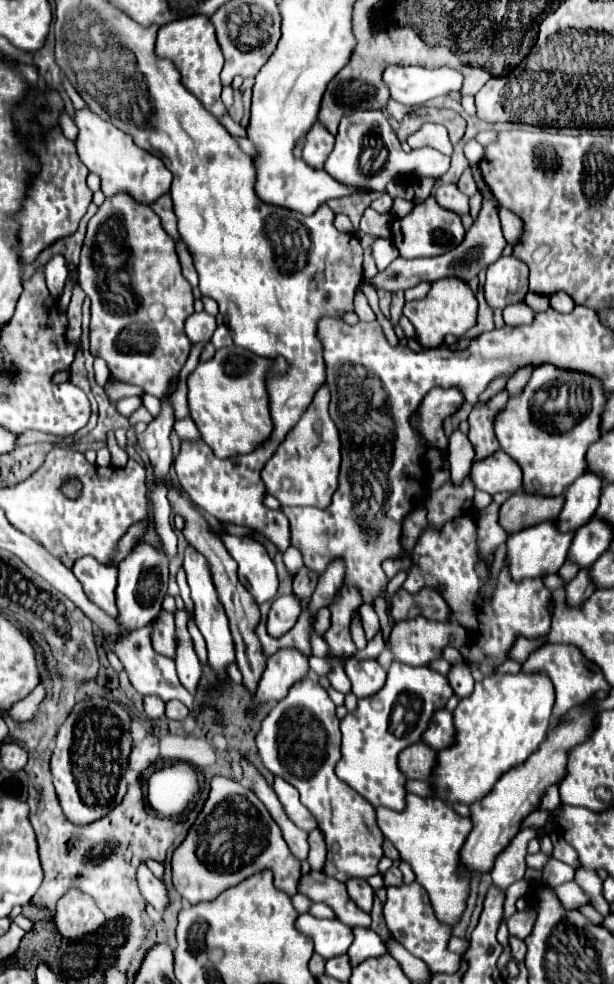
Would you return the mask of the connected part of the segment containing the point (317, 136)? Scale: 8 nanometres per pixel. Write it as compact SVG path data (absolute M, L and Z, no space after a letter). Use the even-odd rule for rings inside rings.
M315 121L309 133L305 135L303 161L315 169L323 169L323 163L329 157L333 143L335 143L335 137L327 131L327 127L321 121Z

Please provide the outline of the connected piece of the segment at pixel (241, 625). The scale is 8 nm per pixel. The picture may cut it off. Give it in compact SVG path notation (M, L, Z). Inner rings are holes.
M171 487L169 489L169 503L171 503L171 509L181 515L185 519L185 527L183 527L183 535L187 539L189 545L193 545L209 563L209 569L211 569L211 577L213 577L213 583L215 583L215 589L217 589L217 595L219 595L219 601L223 603L225 607L225 613L229 617L229 623L231 623L231 635L233 635L233 641L235 641L235 663L243 675L243 685L245 689L251 693L251 697L255 697L255 691L257 691L257 685L259 685L259 679L263 675L263 669L267 665L267 659L263 657L263 647L259 645L259 639L255 637L255 625L259 623L259 607L255 605L253 597L247 593L247 589L239 583L237 579L237 565L235 565L235 559L227 553L221 537L209 527L209 523L203 519L203 515L199 513L199 509L193 507L193 503L189 499L185 499L181 495L181 491L177 487Z

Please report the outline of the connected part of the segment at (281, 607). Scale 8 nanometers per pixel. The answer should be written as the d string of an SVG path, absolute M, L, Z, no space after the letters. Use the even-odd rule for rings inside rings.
M287 595L287 597L277 597L271 605L269 617L267 617L267 631L271 637L281 637L283 633L287 633L295 621L299 619L301 613L301 605L299 599L295 595Z

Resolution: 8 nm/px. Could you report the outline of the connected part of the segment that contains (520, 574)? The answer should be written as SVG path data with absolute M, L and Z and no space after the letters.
M543 521L535 527L527 527L519 533L513 533L509 539L507 539L507 555L509 555L509 571L511 571L511 577L515 581L521 581L521 579L527 579L527 577L545 577L549 573L557 573L559 567L565 563L567 559L567 549L571 547L571 537L573 537L575 531L571 533L559 533L559 529L555 529L555 521Z

